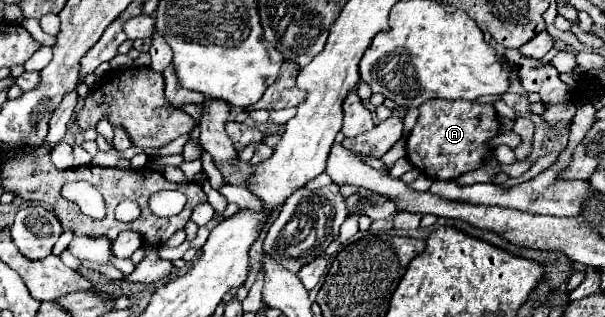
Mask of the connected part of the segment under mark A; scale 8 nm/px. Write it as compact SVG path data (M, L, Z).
M430 99L420 107L420 117L410 131L406 139L406 157L408 161L420 169L420 173L428 175L430 179L442 179L442 181L454 181L466 171L474 171L482 165L484 157L488 155L490 147L488 141L492 141L500 133L500 121L496 117L494 105L482 105L482 103L468 103L468 101L444 101L444 99Z

